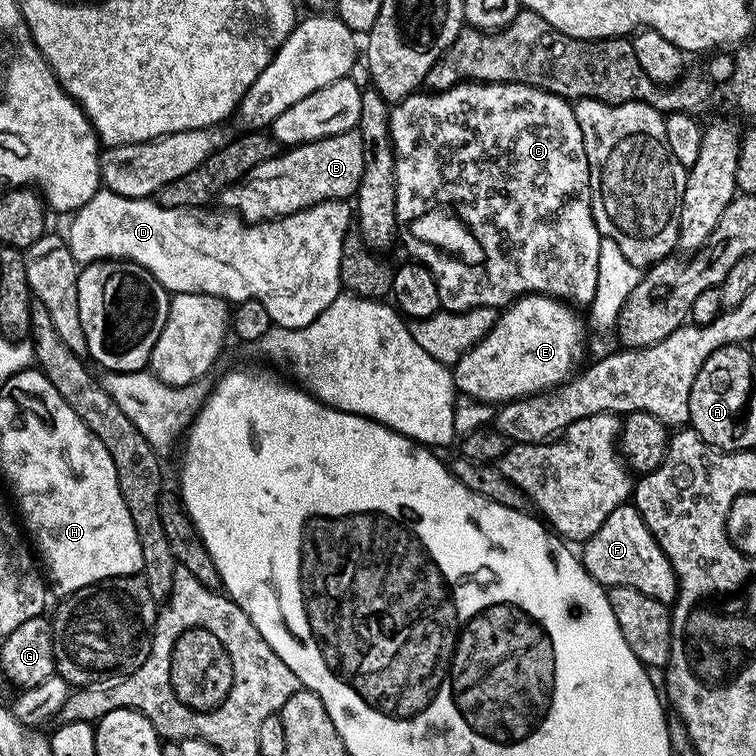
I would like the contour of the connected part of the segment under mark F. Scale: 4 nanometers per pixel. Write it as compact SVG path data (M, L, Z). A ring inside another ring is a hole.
M635 503L620 504L594 530L590 539L583 541L582 563L588 575L594 577L605 589L618 586L630 586L634 590L642 590L642 594L650 594L650 598L658 598L658 602L671 605L676 599L676 575L658 542L650 534L642 514Z

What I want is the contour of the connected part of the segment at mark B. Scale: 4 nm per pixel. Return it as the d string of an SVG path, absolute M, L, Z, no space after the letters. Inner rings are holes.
M359 131L343 132L327 136L321 140L312 140L309 144L298 144L281 151L274 158L262 162L262 166L254 166L238 182L223 188L218 200L227 211L236 213L241 220L250 224L260 224L264 220L274 220L277 216L289 216L295 212L306 210L315 204L327 200L347 201L355 197L358 186L362 182L362 138Z

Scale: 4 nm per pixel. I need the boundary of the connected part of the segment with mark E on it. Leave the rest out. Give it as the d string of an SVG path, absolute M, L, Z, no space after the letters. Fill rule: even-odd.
M520 296L501 311L487 335L453 365L457 391L480 402L505 404L549 391L568 380L580 346L580 324L574 312L571 305L553 296Z

